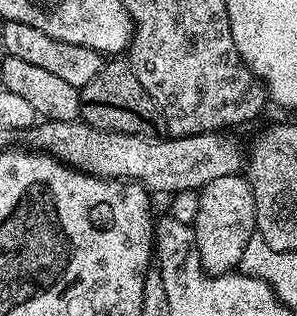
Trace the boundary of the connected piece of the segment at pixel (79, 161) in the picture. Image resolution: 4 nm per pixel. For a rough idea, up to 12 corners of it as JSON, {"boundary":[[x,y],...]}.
{"boundary":[[42,120],[31,147],[155,195],[243,173],[244,150],[213,130],[183,138]]}

